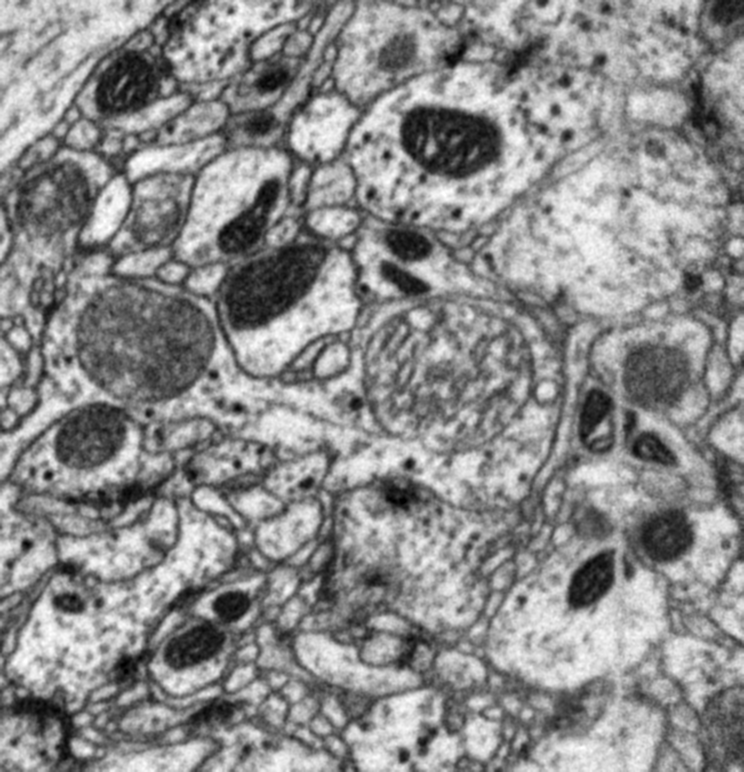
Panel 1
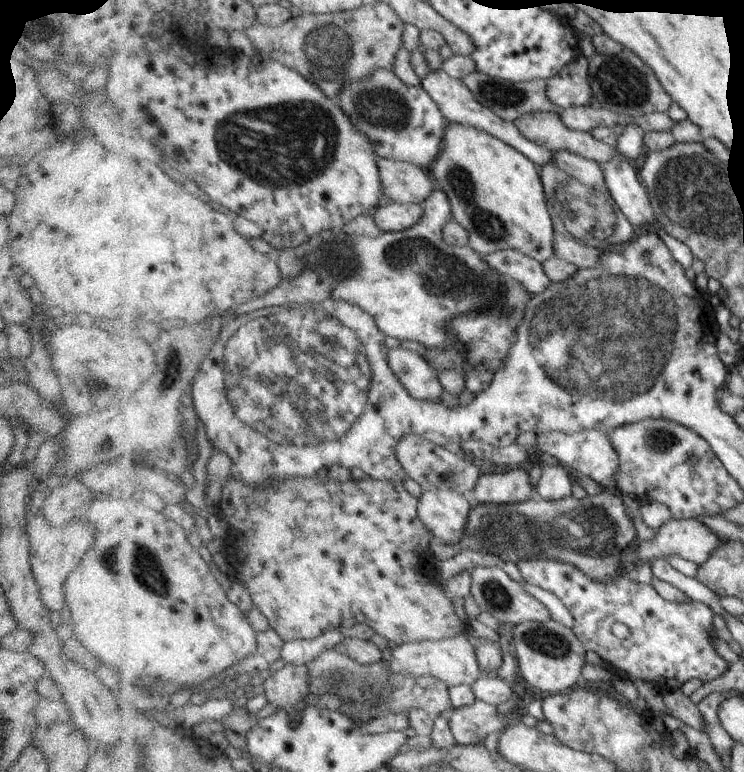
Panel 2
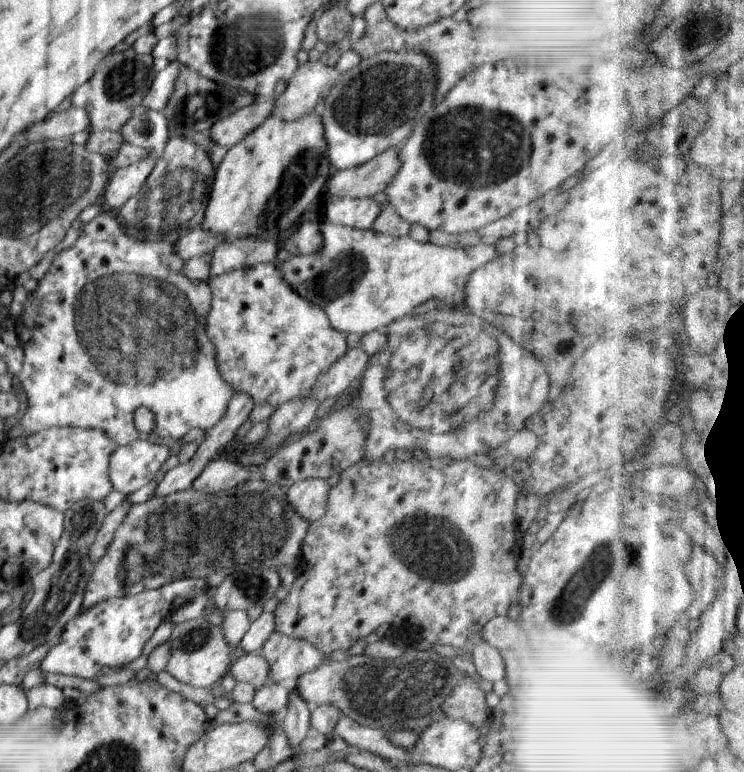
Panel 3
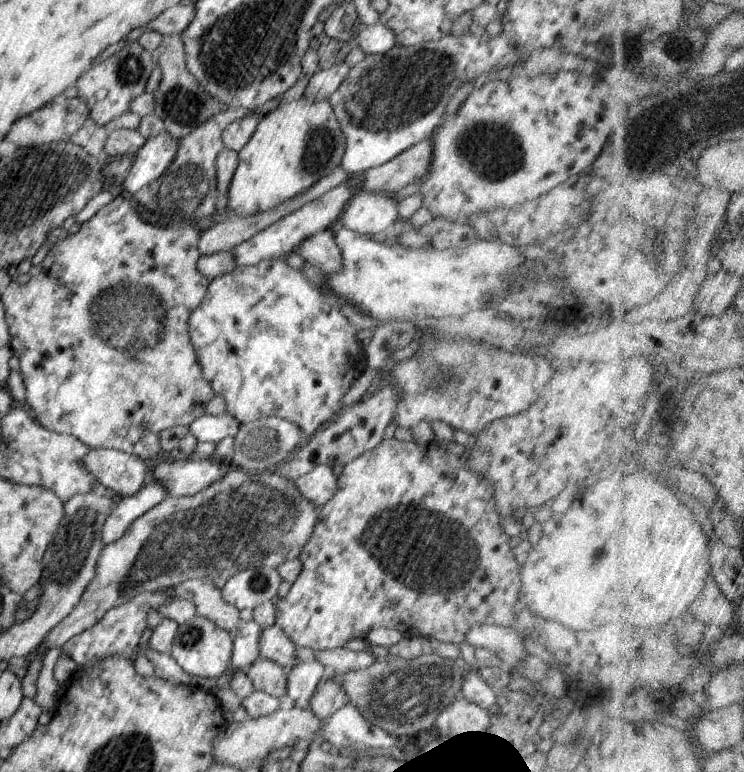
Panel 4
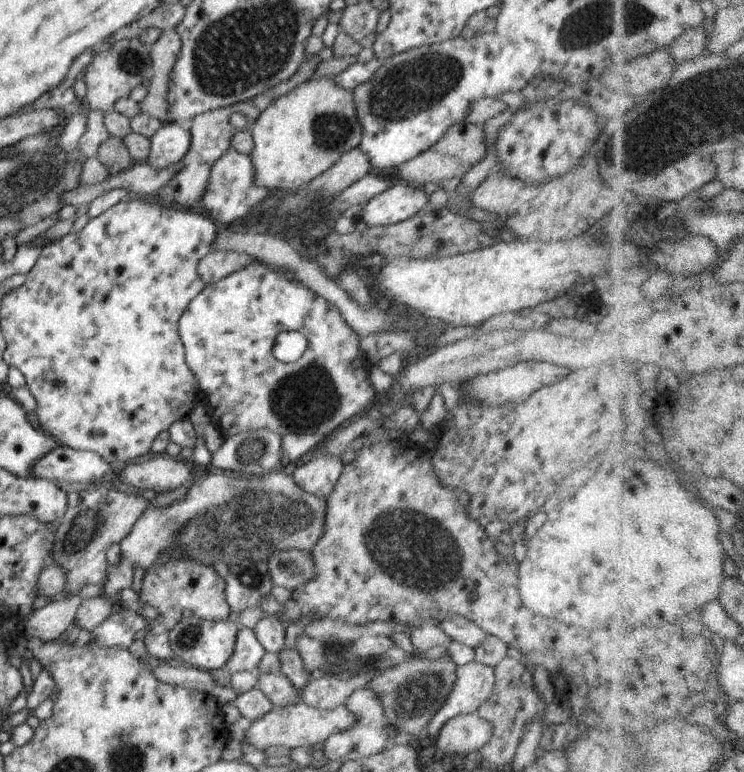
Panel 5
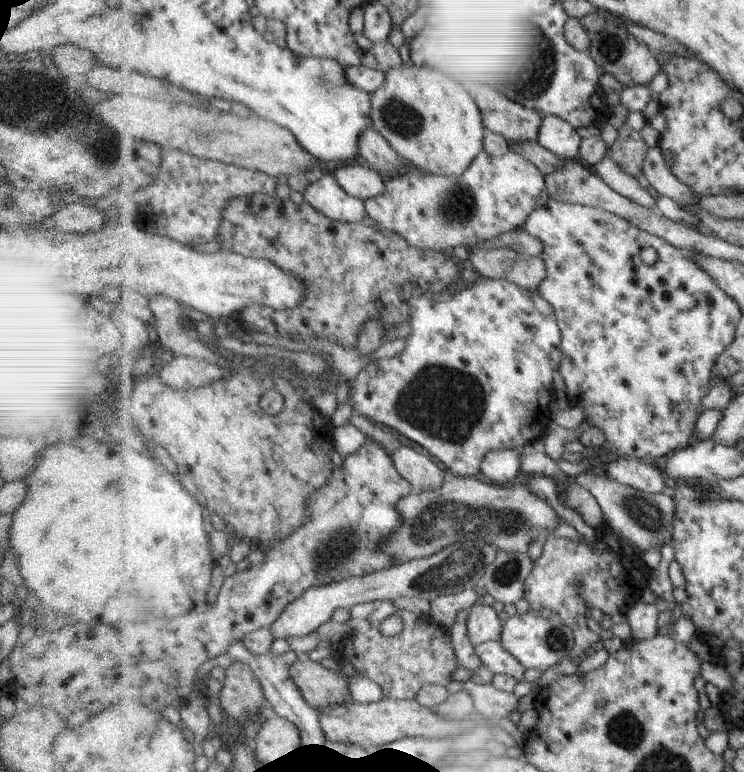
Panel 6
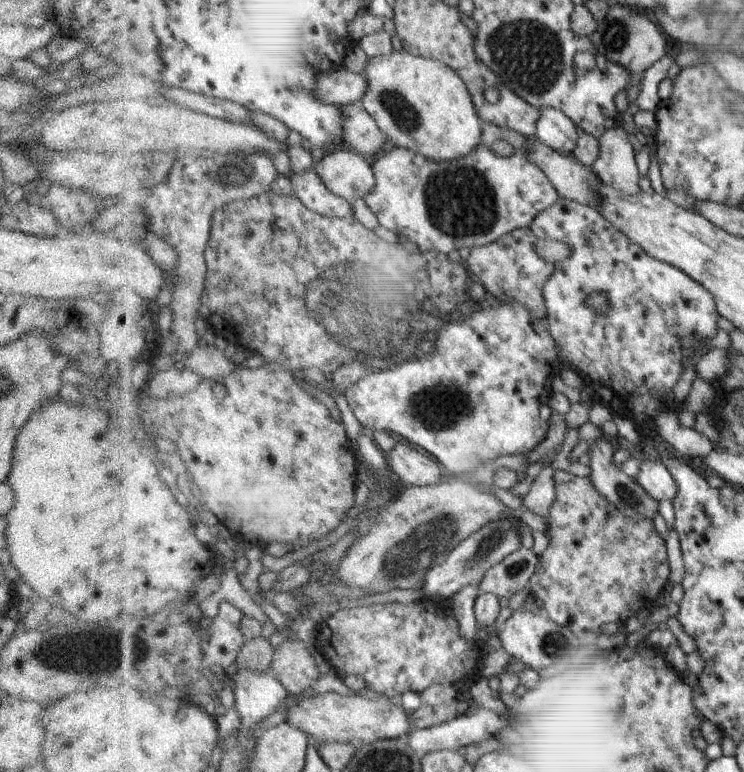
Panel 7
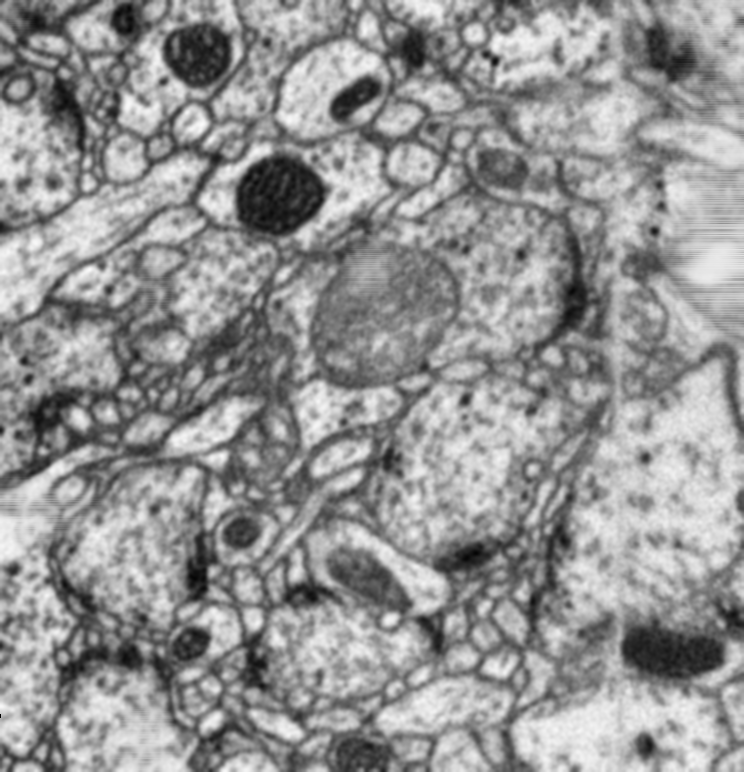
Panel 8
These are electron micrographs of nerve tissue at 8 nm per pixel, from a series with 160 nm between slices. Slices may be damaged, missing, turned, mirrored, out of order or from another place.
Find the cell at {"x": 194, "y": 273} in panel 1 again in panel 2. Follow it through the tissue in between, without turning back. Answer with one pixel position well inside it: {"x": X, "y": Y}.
{"x": 511, "y": 264}

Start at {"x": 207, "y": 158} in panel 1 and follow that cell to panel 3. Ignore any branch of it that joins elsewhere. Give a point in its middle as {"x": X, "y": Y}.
{"x": 314, "y": 80}

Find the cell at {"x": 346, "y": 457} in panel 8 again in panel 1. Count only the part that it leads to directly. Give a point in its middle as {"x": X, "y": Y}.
{"x": 280, "y": 537}

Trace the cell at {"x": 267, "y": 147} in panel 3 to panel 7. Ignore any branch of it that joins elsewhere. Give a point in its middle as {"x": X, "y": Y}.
{"x": 419, "y": 104}

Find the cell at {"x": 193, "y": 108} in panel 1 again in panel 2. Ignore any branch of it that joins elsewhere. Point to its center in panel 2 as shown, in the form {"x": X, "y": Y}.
{"x": 548, "y": 131}

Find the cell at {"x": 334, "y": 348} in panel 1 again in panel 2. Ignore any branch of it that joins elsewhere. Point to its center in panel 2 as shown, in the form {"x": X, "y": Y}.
{"x": 416, "y": 376}

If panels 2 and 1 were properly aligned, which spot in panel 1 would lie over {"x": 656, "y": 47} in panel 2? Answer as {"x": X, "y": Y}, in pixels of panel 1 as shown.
{"x": 87, "y": 47}

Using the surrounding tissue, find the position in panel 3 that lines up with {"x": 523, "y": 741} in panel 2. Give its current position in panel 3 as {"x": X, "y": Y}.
{"x": 220, "y": 741}

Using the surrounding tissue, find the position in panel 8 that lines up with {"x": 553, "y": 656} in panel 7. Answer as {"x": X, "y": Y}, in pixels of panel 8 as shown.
{"x": 190, "y": 656}

